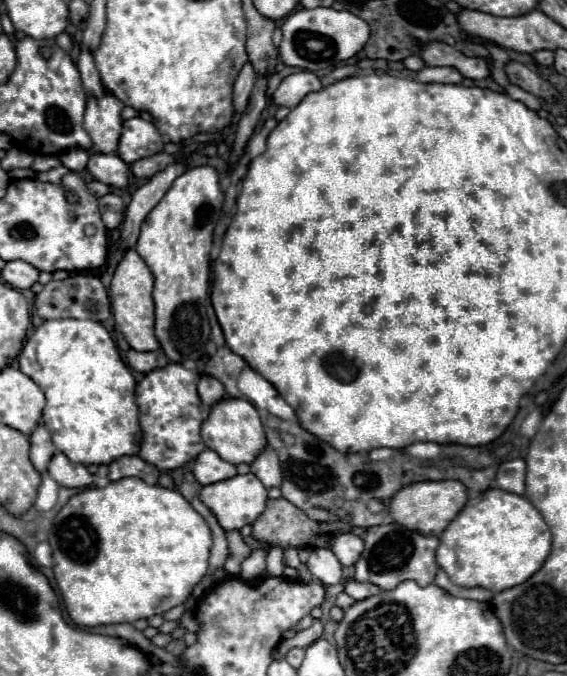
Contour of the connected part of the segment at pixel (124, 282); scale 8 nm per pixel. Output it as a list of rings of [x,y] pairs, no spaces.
[[[127,250],[123,260],[119,262],[113,282],[109,288],[109,298],[111,298],[111,308],[113,308],[113,318],[119,330],[123,332],[127,344],[133,350],[139,352],[153,352],[159,350],[159,342],[155,338],[155,302],[153,302],[153,274],[149,266],[141,260],[141,256],[135,250]]]

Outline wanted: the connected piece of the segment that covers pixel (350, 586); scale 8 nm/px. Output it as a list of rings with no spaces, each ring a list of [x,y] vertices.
[[[347,580],[345,582],[345,592],[353,598],[353,600],[365,600],[367,596],[373,596],[373,594],[379,594],[381,588],[371,584],[371,582],[359,582],[359,580]]]

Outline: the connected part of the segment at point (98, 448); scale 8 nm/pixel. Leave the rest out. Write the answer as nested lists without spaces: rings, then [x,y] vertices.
[[[45,320],[25,342],[21,354],[19,354],[19,370],[23,374],[27,374],[45,394],[47,398],[47,406],[43,408],[43,424],[45,428],[51,432],[53,444],[59,452],[63,452],[71,462],[79,462],[79,464],[111,464],[113,460],[127,456],[127,454],[137,454],[139,452],[139,444],[141,444],[141,428],[139,428],[139,408],[135,404],[135,378],[129,372],[129,368],[125,366],[125,362],[119,356],[119,350],[115,346],[115,342],[111,340],[111,334],[99,324],[99,322],[81,322],[81,320]]]

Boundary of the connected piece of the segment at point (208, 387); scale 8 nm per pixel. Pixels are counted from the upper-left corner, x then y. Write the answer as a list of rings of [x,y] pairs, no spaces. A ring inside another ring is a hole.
[[[201,376],[197,390],[199,390],[201,402],[205,406],[213,406],[213,404],[217,404],[217,402],[221,402],[225,398],[223,384],[217,378],[213,378],[213,376]]]

